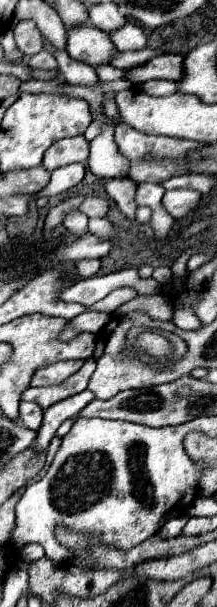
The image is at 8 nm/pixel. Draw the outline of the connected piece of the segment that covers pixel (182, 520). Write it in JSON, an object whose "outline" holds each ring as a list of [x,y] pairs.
{"outline":[[[185,514],[185,516],[179,516],[179,518],[171,518],[169,522],[165,522],[165,524],[161,526],[161,530],[157,532],[157,536],[165,536],[165,538],[175,538],[175,536],[179,536],[181,530],[183,530],[183,526],[187,524],[187,520],[189,520],[187,514]]]}

